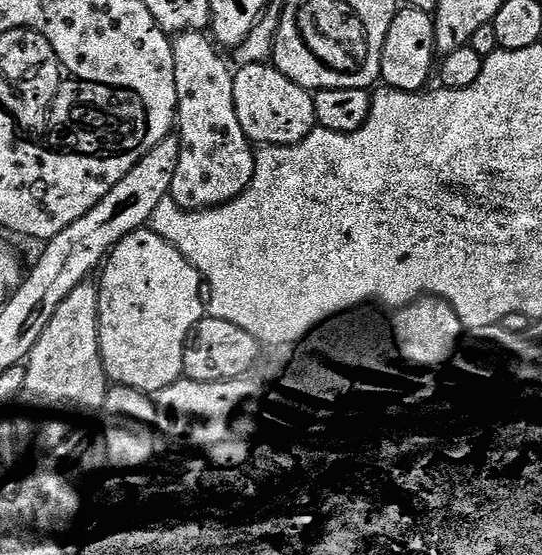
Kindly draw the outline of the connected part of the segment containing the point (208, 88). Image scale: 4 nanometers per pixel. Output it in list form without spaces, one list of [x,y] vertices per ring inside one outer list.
[[[196,29],[177,34],[172,44],[178,100],[178,162],[168,193],[183,207],[213,207],[246,189],[254,174],[256,153],[244,127],[240,127],[240,119],[236,119],[234,74],[218,54],[219,46]]]

